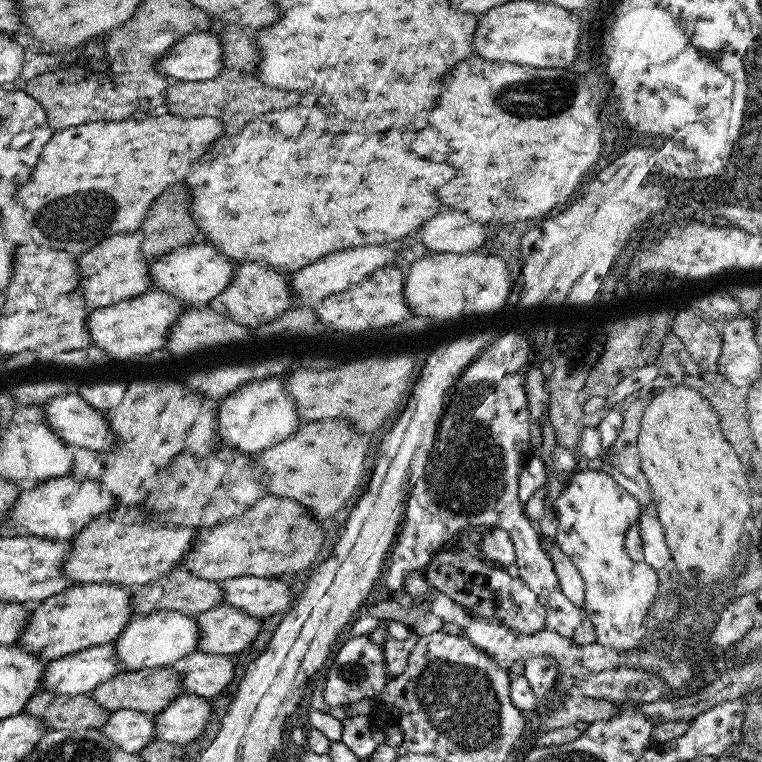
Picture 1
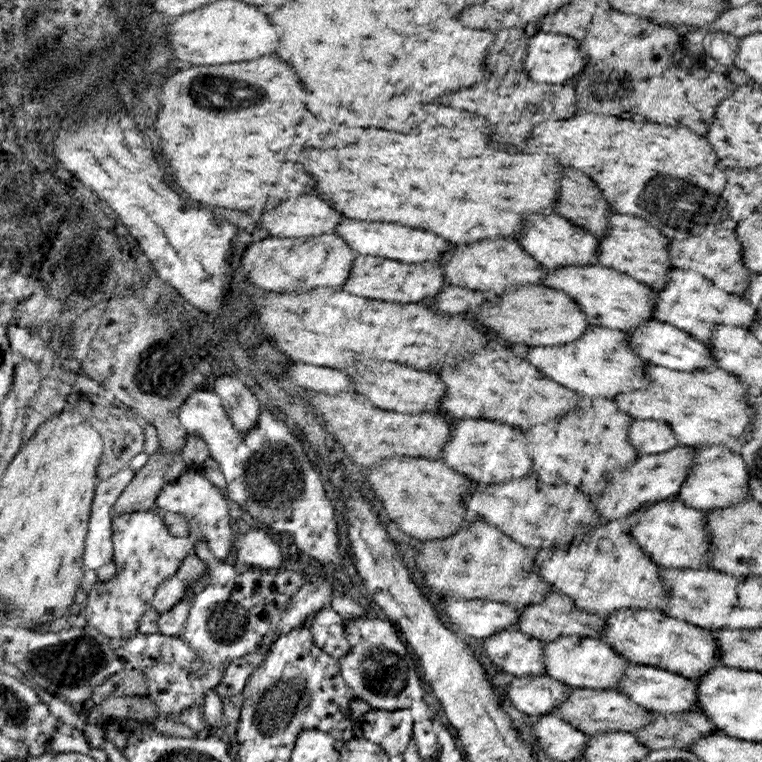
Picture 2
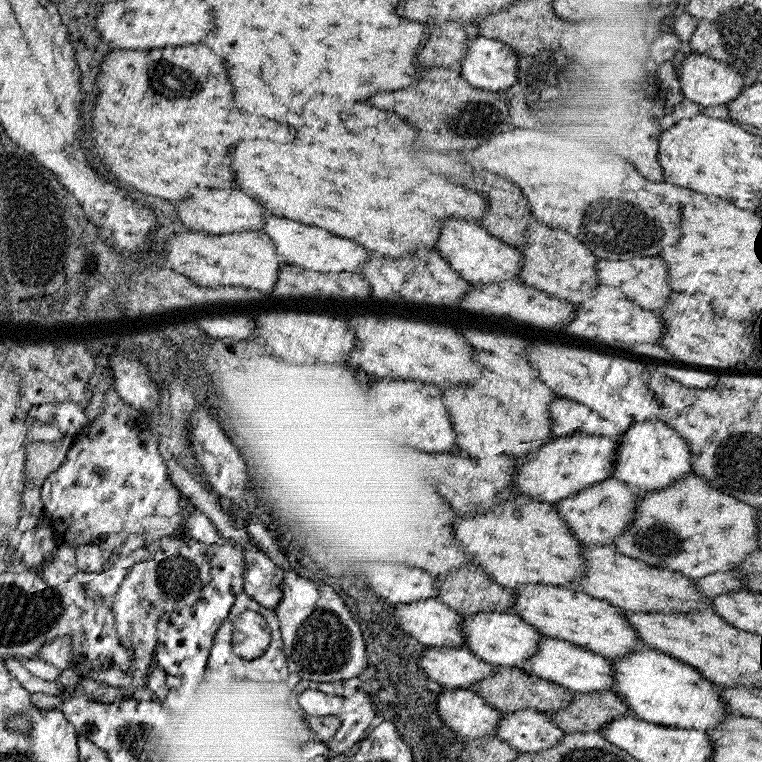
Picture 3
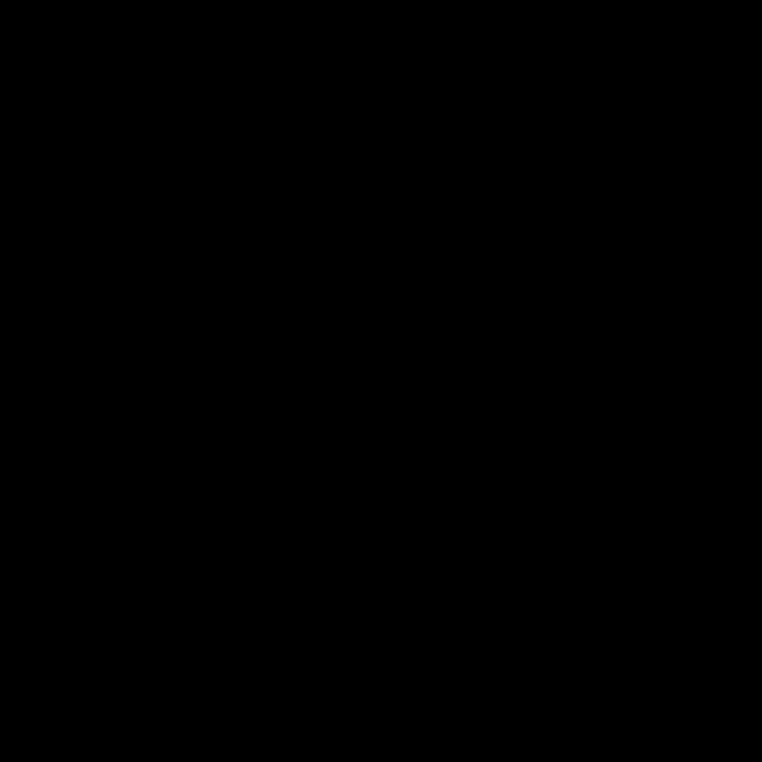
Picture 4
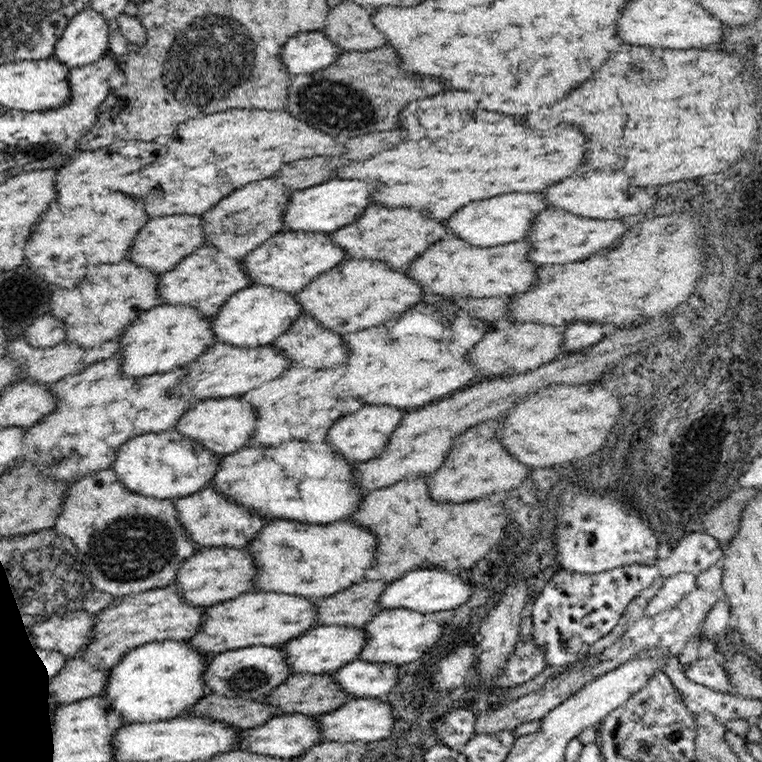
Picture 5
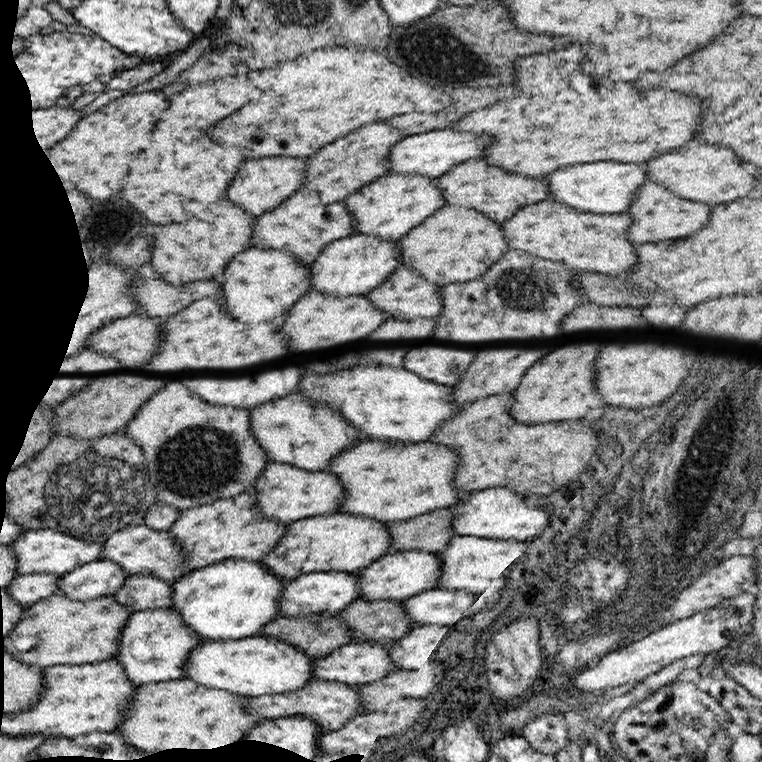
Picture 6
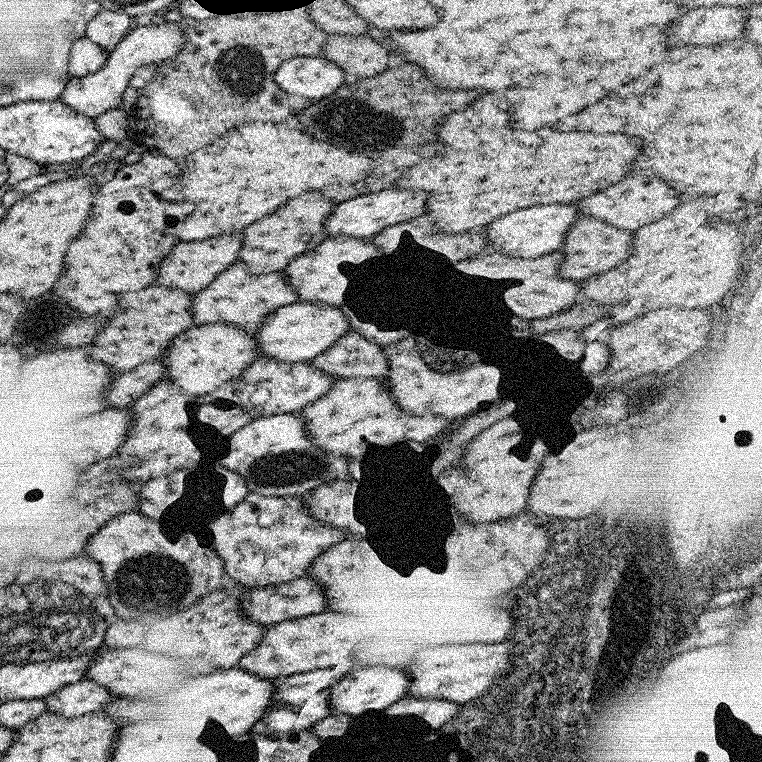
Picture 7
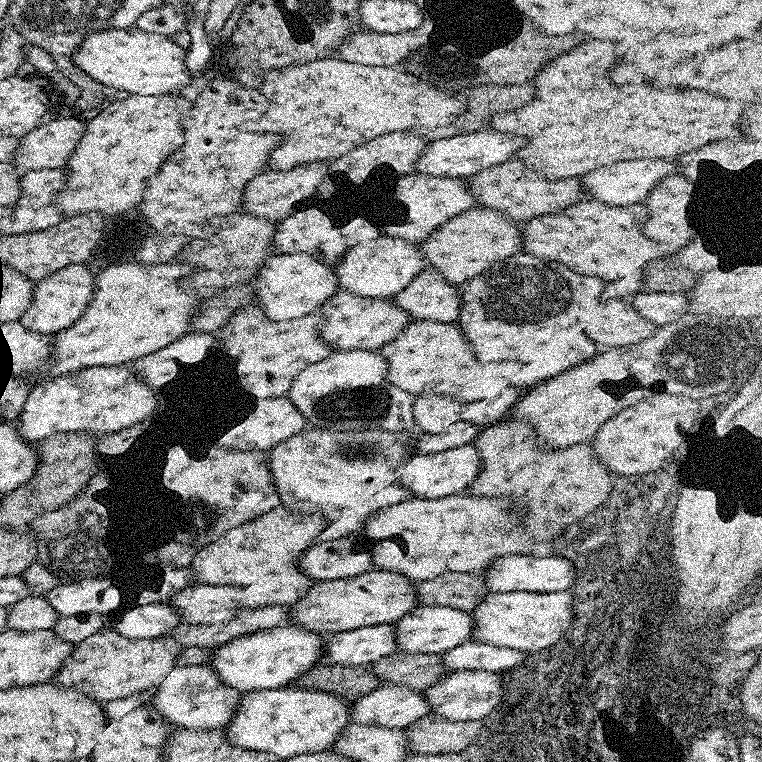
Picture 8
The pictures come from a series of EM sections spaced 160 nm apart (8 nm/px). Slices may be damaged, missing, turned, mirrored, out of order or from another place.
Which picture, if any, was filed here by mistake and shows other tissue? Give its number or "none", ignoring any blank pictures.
none

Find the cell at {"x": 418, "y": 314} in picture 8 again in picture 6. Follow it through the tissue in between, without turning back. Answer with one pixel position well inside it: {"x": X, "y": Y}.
{"x": 403, "y": 295}

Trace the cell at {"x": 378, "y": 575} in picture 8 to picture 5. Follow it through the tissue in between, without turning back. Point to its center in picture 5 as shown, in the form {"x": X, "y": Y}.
{"x": 264, "y": 619}

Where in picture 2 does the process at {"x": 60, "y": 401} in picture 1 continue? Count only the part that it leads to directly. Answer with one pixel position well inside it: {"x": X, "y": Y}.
{"x": 656, "y": 477}

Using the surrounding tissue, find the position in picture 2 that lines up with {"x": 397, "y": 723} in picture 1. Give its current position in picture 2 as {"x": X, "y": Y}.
{"x": 351, "y": 717}

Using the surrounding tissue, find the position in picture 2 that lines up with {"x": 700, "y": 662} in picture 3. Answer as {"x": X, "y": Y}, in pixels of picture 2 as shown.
{"x": 751, "y": 668}

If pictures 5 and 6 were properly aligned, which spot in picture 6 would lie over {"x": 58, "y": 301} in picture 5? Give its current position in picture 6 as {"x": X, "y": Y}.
{"x": 125, "y": 237}

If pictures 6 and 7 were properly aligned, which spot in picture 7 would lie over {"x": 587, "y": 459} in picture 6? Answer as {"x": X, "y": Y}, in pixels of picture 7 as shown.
{"x": 509, "y": 567}

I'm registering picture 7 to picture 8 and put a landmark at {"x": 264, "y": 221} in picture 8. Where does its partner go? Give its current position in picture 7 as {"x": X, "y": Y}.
{"x": 209, "y": 285}

